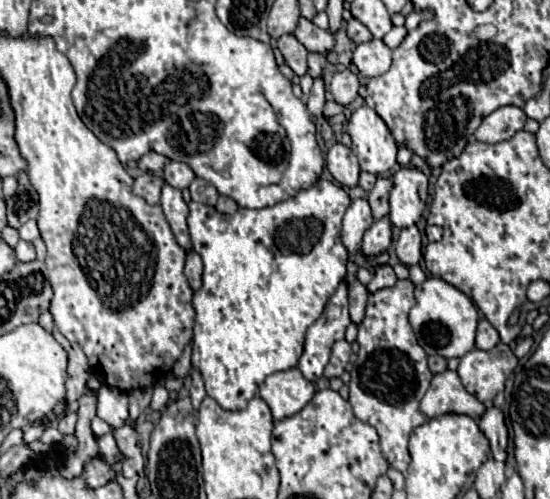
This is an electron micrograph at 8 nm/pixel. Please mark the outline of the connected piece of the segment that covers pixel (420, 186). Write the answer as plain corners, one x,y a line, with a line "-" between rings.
404,166
392,174
392,180
388,218
396,228
408,228
420,220
426,208
428,178
420,170

